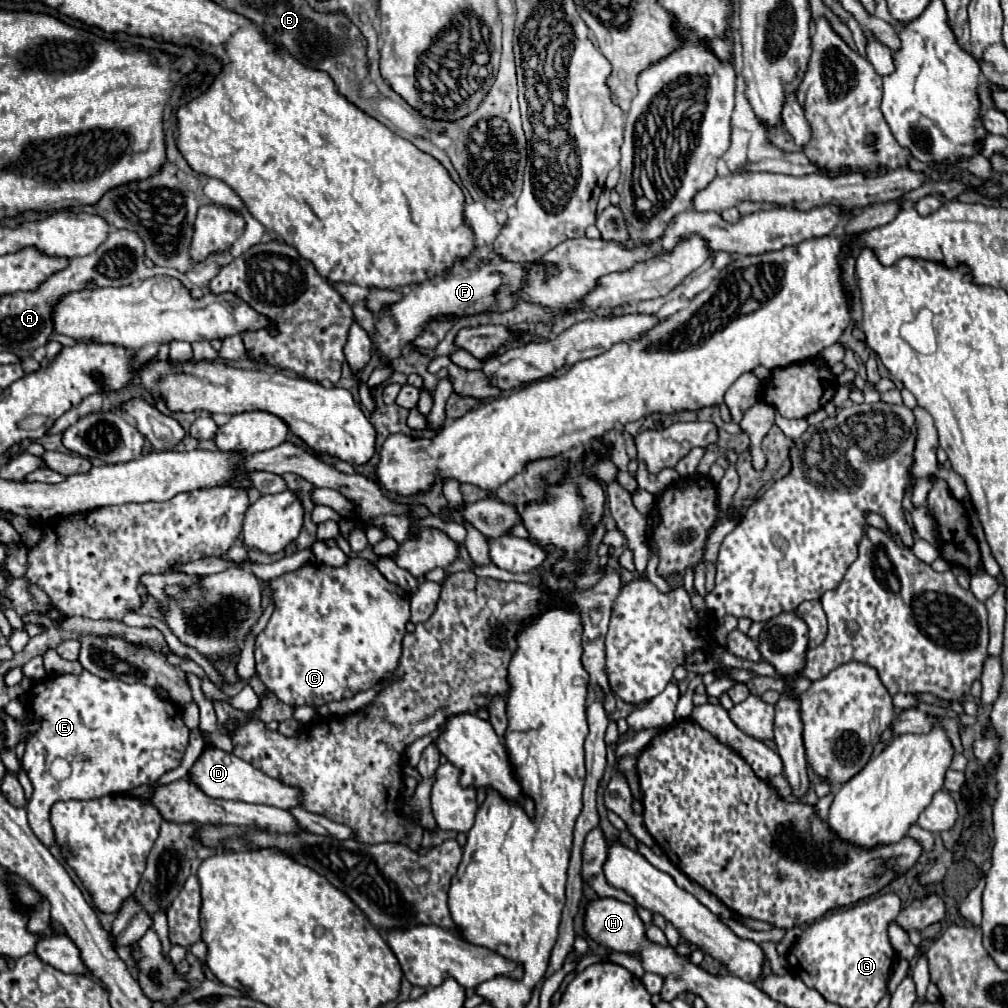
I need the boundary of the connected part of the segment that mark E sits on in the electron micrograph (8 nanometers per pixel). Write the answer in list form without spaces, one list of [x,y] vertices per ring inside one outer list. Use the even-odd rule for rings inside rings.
[[[87,670],[83,674],[59,674],[49,676],[35,684],[31,690],[31,712],[43,720],[39,732],[31,736],[25,746],[23,770],[29,774],[33,784],[33,796],[27,804],[29,824],[35,836],[45,844],[55,844],[55,834],[49,824],[49,810],[61,798],[99,798],[107,794],[123,794],[143,784],[157,782],[165,772],[177,768],[183,760],[189,728],[183,722],[181,708],[163,700],[153,688],[145,684],[127,684],[121,680],[103,680]],[[63,758],[71,764],[71,776],[65,780],[55,780],[49,772],[53,760]]]

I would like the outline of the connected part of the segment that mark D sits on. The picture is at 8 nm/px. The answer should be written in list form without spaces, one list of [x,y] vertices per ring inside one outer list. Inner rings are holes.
[[[207,746],[201,756],[195,760],[195,764],[189,768],[189,780],[203,790],[211,798],[225,798],[225,800],[241,800],[241,802],[251,802],[251,804],[267,804],[267,806],[277,806],[277,808],[293,808],[299,806],[299,788],[291,788],[281,784],[279,780],[269,778],[255,766],[251,766],[245,760],[239,760],[235,754],[223,752],[219,748]]]

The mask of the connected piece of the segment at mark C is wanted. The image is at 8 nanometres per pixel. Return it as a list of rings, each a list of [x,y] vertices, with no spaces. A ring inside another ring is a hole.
[[[349,558],[349,562],[339,568],[307,564],[281,574],[271,580],[271,600],[275,608],[267,628],[255,640],[255,662],[259,680],[275,692],[281,702],[293,708],[323,706],[369,690],[395,670],[405,624],[409,622],[409,596],[397,584],[391,584],[369,560]]]

